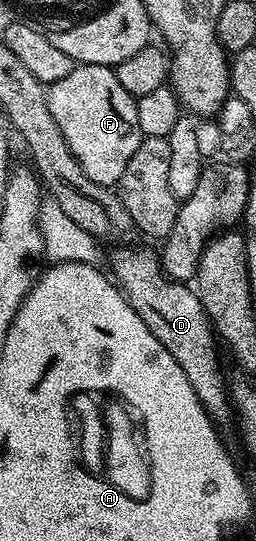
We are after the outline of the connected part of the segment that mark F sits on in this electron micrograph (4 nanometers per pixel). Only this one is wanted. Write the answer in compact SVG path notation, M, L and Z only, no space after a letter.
M77 64L70 75L47 86L46 92L50 115L54 115L54 123L58 123L58 131L62 131L62 139L66 139L82 171L86 171L94 183L109 187L119 183L126 163L130 163L130 155L138 151L142 134L138 127L136 98L118 83L115 68Z

